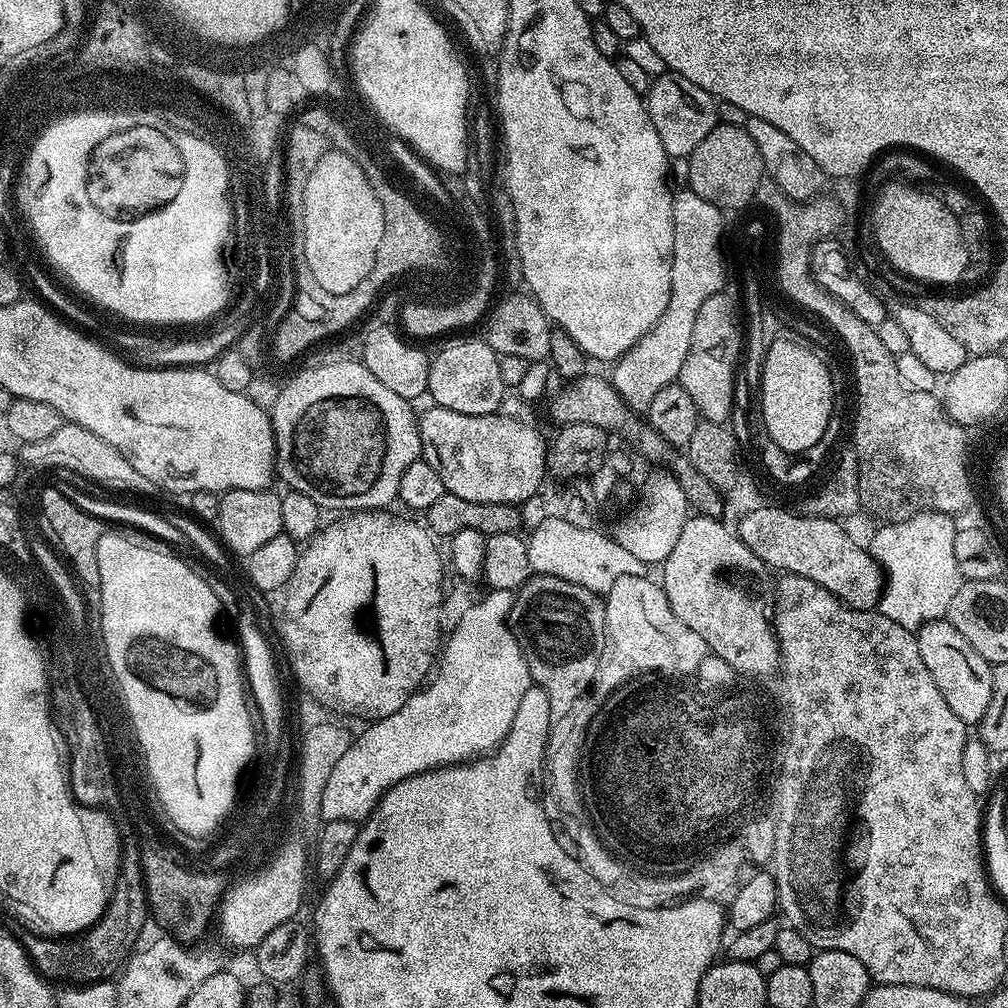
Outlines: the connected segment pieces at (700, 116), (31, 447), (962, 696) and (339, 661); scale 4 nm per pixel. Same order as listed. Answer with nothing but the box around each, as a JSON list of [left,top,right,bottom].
[[646,70,718,158],[18,423,142,492],[915,618,993,726],[280,510,446,722]]

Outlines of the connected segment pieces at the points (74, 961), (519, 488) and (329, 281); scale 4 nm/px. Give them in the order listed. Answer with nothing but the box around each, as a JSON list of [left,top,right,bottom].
[[22,897,150,986],[419,406,548,506],[303,152,384,294]]

